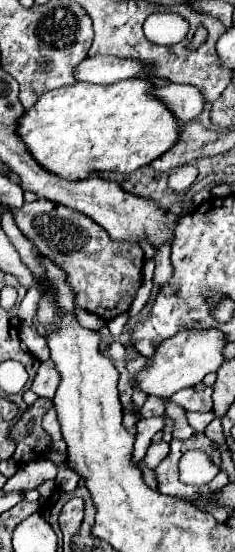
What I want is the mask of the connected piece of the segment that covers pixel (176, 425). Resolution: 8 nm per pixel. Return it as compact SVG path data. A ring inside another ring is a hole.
M165 399L165 403L167 403L165 415L169 419L173 419L173 433L171 433L173 439L189 439L189 437L193 437L197 431L187 423L185 411L181 407L175 407L169 399Z

